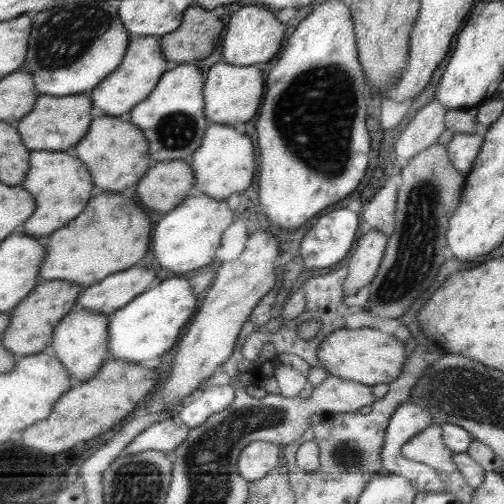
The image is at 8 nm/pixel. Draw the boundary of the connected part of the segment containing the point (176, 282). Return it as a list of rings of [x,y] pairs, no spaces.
[[[168,278],[162,280],[160,284],[149,288],[132,299],[126,306],[120,308],[110,316],[108,323],[109,331],[109,350],[110,355],[121,358],[122,360],[142,363],[154,356],[162,356],[178,342],[182,331],[190,325],[196,311],[196,304],[198,304],[197,294],[192,291],[192,285],[186,278]]]

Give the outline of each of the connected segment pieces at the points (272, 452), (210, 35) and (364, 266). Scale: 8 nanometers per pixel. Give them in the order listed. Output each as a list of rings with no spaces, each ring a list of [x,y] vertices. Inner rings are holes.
[[[263,440],[250,442],[239,454],[237,465],[240,476],[250,483],[264,478],[280,464],[280,452],[278,444]]]
[[[200,5],[188,7],[180,26],[161,36],[164,58],[178,64],[204,60],[214,50],[219,50],[224,32],[220,16]]]
[[[372,228],[360,237],[356,252],[350,256],[348,262],[349,273],[343,284],[345,296],[355,294],[374,280],[385,255],[387,239],[388,236],[382,231]]]

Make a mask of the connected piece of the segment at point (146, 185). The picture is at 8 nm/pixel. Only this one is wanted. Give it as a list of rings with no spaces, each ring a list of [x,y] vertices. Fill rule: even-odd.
[[[182,159],[153,162],[146,174],[136,185],[135,198],[142,206],[158,212],[174,210],[184,199],[193,193],[194,176],[191,163]]]

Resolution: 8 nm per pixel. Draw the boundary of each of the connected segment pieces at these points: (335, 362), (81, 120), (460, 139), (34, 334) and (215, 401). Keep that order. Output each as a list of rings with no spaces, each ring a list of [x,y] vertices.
[[[342,328],[330,333],[317,346],[317,359],[331,375],[371,387],[380,383],[391,383],[398,378],[408,356],[404,341],[372,328]]]
[[[89,94],[70,96],[38,95],[34,109],[17,123],[22,142],[31,151],[73,151],[88,132],[92,118],[92,99]]]
[[[483,130],[476,133],[457,132],[447,144],[452,164],[464,174],[470,172],[483,145]]]
[[[40,280],[36,288],[9,312],[11,321],[2,339],[5,348],[17,358],[50,350],[56,325],[77,305],[83,288],[70,281]]]
[[[232,384],[205,387],[197,391],[191,401],[182,405],[176,413],[190,429],[196,428],[213,414],[229,407],[235,399],[235,389]]]

